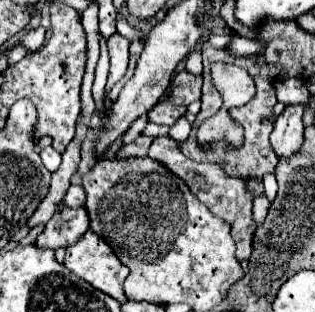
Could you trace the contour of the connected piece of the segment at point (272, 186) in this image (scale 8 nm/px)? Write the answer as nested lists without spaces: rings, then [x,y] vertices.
[[[268,173],[263,177],[264,184],[264,192],[269,200],[269,202],[273,202],[278,190],[278,183],[274,173]]]

